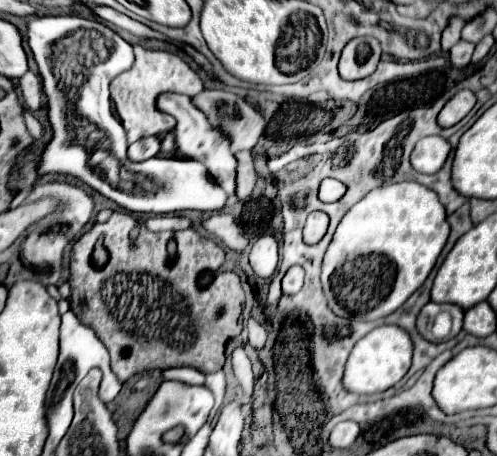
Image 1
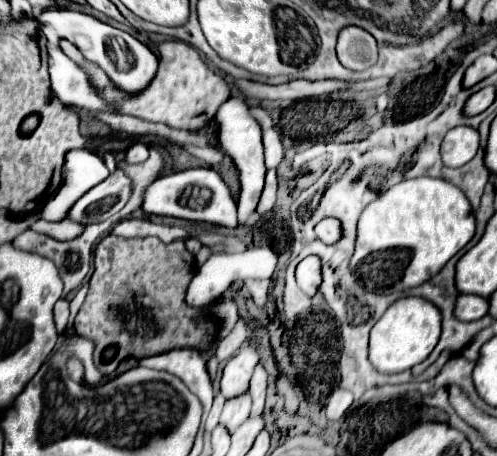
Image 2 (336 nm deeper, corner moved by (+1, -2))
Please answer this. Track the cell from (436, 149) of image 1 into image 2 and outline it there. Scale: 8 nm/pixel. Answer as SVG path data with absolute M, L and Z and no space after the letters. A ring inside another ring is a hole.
M468 126L452 128L440 144L442 162L448 168L464 166L474 158L476 150L478 150L478 132Z

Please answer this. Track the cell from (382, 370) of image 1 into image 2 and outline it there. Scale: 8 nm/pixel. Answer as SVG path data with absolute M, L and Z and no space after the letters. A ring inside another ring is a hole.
M400 298L370 332L370 364L380 374L400 374L424 362L440 338L440 310L424 298Z

